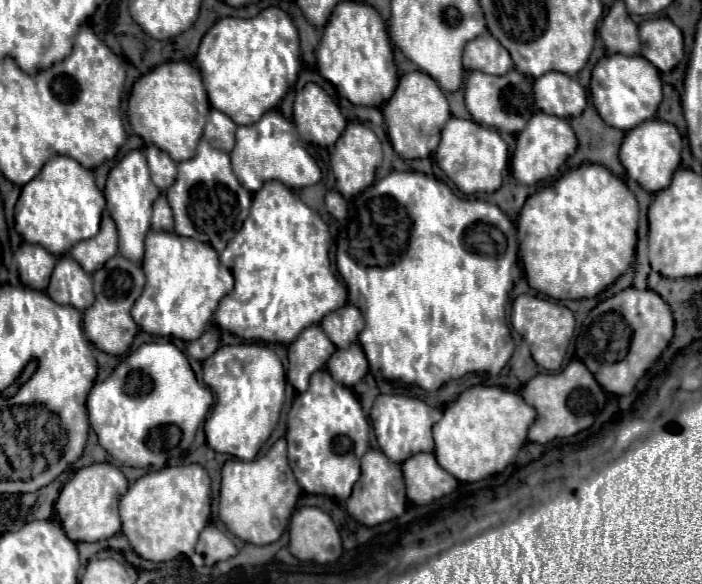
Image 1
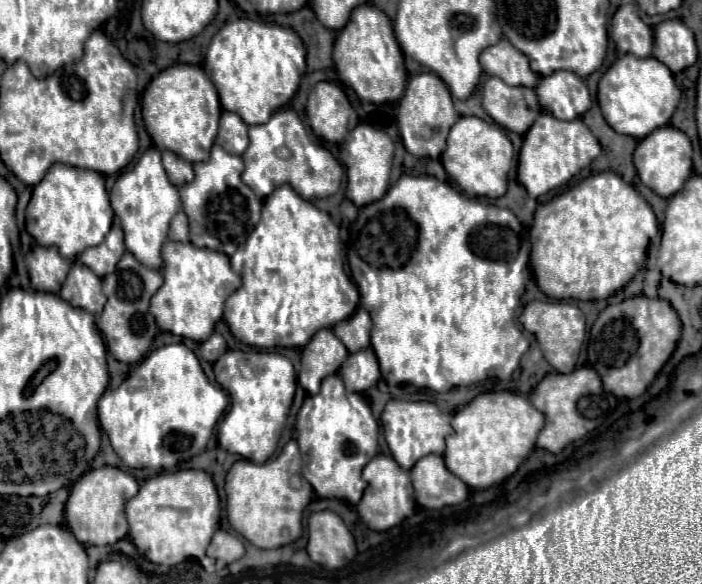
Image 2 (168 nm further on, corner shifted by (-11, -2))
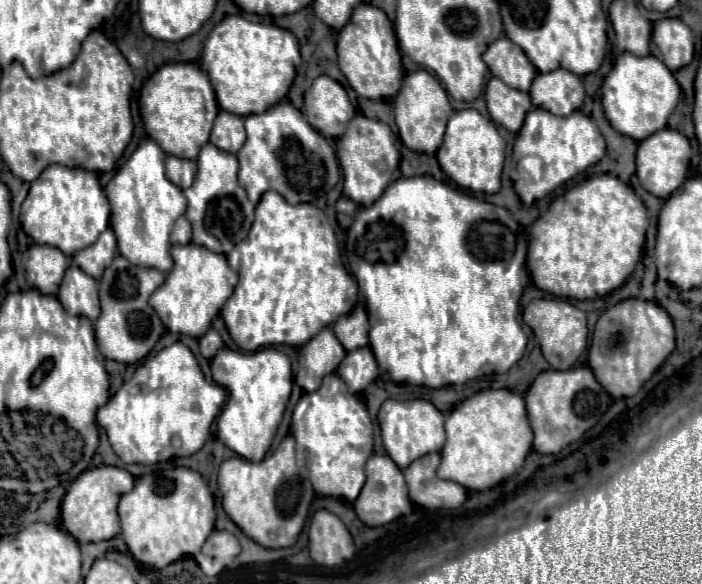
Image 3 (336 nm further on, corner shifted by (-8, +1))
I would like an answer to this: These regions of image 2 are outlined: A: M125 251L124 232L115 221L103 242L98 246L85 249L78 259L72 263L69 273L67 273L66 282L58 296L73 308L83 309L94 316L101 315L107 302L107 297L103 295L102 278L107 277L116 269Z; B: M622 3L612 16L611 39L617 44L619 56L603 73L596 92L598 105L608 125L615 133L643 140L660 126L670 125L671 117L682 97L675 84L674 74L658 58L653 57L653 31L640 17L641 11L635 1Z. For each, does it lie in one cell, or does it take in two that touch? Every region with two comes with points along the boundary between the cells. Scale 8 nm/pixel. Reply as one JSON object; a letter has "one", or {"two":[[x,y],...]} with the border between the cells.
{"A":{"two":[[77,260],[90,268],[101,279]]},"B":{"two":[[619,54],[627,52],[639,57],[649,57],[652,55]]}}

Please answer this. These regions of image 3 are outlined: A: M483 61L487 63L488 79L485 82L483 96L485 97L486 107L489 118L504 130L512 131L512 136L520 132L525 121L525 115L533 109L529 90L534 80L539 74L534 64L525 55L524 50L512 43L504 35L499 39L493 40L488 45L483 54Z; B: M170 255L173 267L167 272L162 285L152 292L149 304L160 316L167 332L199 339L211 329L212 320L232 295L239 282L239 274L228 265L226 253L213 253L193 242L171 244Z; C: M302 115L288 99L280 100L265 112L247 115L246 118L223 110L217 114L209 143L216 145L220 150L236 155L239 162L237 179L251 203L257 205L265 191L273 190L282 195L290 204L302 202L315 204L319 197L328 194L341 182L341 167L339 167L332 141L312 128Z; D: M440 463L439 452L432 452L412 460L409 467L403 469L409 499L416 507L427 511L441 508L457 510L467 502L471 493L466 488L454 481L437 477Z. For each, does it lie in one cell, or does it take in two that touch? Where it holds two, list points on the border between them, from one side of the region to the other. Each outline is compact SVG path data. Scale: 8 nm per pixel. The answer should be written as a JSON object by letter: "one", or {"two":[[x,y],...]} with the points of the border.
{"A":{"two":[[490,76],[497,76],[510,86],[528,92]]},"B":"one","C":{"two":[[244,118],[244,142],[235,154]]},"D":"one"}

